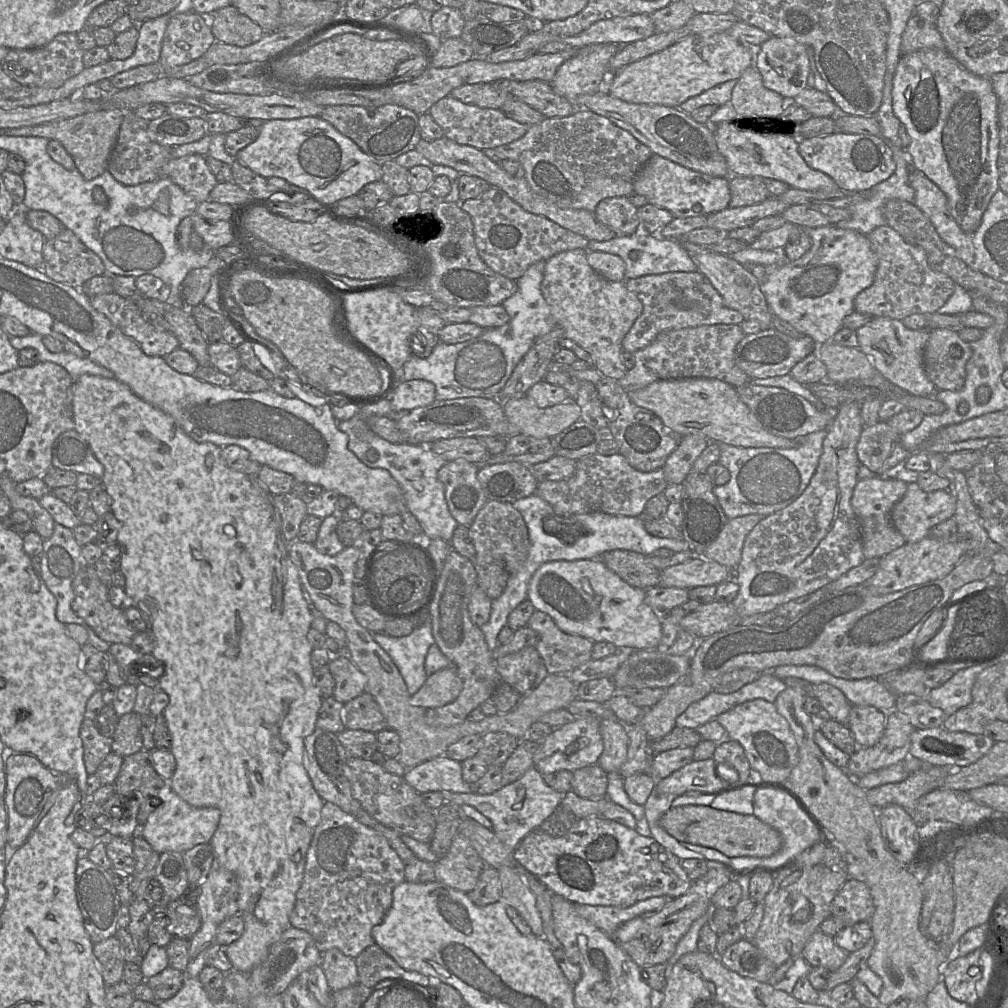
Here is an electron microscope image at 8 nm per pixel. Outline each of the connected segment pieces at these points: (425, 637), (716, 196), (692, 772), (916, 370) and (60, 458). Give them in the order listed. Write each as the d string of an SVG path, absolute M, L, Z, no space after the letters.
M423 611L421 614L423 614L423 623L415 627L407 636L393 637L383 632L371 632L373 639L386 651L399 669L410 695L415 694L428 677L425 672L425 658L430 646L435 644L430 611Z
M653 154L637 173L633 191L644 196L648 203L670 211L674 218L687 218L726 209L731 200L729 181L730 177L713 177Z
M712 758L693 760L656 783L659 793L675 796L688 792L718 794L727 788L729 784L717 774L717 764Z
M874 317L858 328L856 333L858 348L872 360L878 374L913 395L930 397L937 389L926 375L923 354L931 331L928 328L908 329L902 320Z
M75 430L61 433L52 445L52 466L86 473L101 480L103 464L96 458L89 444Z

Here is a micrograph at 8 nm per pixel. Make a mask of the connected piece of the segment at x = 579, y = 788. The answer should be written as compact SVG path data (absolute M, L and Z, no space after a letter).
M598 764L573 771L572 791L582 798L605 798L607 787L607 773Z

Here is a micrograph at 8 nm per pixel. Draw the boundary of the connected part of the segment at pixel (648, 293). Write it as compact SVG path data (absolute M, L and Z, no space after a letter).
M699 271L645 275L626 279L624 283L643 305L642 313L622 341L622 348L630 353L646 347L665 330L715 324L740 325L744 321L740 312L724 304L719 292Z

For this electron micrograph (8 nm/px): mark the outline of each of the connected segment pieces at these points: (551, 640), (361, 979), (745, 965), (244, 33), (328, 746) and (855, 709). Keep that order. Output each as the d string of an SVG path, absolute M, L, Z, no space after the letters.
M534 610L527 626L538 633L535 648L549 674L568 675L592 659L594 642L562 631L547 613Z
M376 943L363 950L355 959L358 970L358 983L368 990L390 985L398 980L428 987L429 977L402 968Z
M746 939L732 944L718 957L728 969L759 982L769 982L777 969L753 941Z
M232 4L213 12L208 20L216 42L245 47L260 41L266 34L257 23Z
M316 727L305 739L304 766L319 796L332 802L348 814L356 815L362 806L353 797L351 783L345 775L349 754L337 738L337 734Z
M852 705L846 725L859 747L872 747L880 741L884 734L886 717L886 711L875 707Z

